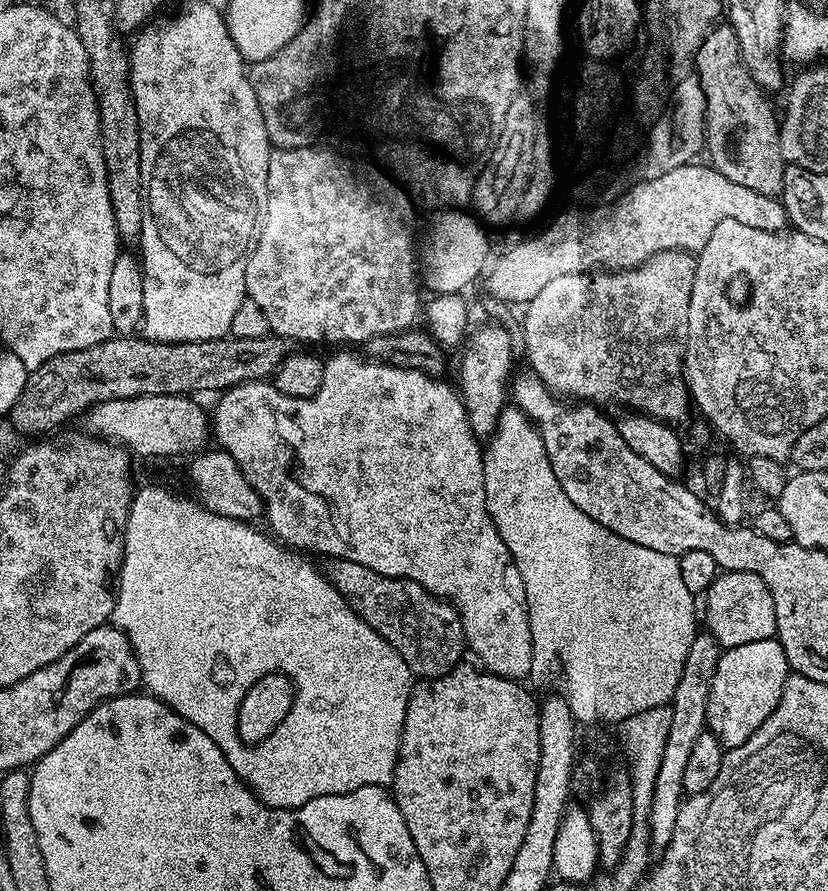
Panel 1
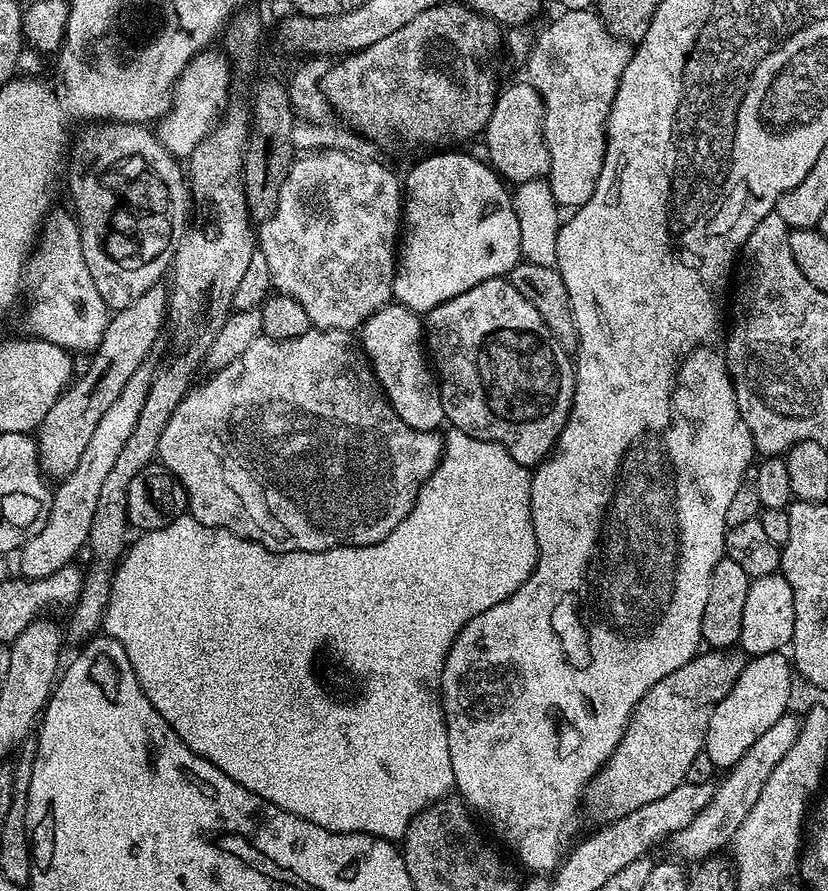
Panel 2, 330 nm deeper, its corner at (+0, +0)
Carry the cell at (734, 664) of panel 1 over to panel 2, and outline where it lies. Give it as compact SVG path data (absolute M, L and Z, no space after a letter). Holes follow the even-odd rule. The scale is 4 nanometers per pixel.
M783 651L753 656L747 661L733 688L710 714L710 726L704 739L704 753L710 758L710 762L714 762L717 770L733 768L744 757L746 750L750 750L750 746L754 746L754 742L758 742L758 738L762 738L762 734L766 734L766 730L770 730L770 726L778 722L778 718L786 715L789 711L788 703L792 700L792 676L794 680L794 669Z

